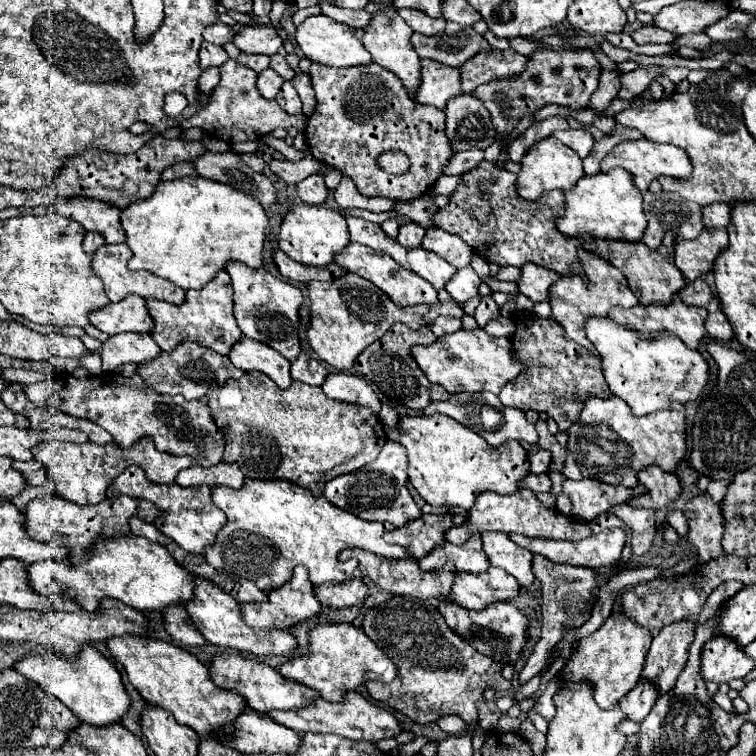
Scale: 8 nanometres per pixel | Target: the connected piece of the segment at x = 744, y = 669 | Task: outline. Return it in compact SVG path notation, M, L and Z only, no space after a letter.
M709 640L701 648L701 676L705 682L731 682L743 678L753 668L755 664L745 656L743 648L729 644L729 640Z

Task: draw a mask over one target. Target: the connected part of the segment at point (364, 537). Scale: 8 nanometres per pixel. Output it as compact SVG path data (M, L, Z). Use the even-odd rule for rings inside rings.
M247 479L241 490L217 486L213 488L213 502L227 514L227 524L217 534L213 548L209 546L205 550L205 560L229 576L253 580L263 592L271 592L291 580L297 564L309 570L309 580L315 586L351 580L358 561L351 558L339 562L339 552L347 548L361 548L395 560L413 558L407 548L385 542L383 536L395 530L393 524L359 520L351 512L337 508L323 496L313 496L307 488L293 482Z

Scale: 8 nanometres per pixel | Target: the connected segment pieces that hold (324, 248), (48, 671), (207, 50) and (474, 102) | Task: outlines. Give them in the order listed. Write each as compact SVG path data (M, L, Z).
M293 206L281 224L279 232L279 248L291 256L291 260L307 264L307 266L327 266L335 260L335 256L351 242L349 228L345 216L327 206Z
M93 646L85 648L85 652L81 652L81 660L75 662L55 654L29 654L15 664L15 670L25 678L37 682L51 696L59 698L69 710L75 712L81 722L91 726L119 724L131 706L131 698L121 682L121 674L117 672L115 664Z
M203 42L203 44L201 44L199 58L201 58L201 62L199 62L201 70L213 68L213 66L221 66L221 64L225 64L225 62L229 60L227 52L225 52L221 46L213 46L213 44L209 44L209 42Z
M459 94L455 98L449 100L447 108L445 108L445 126L447 126L447 136L453 142L453 152L463 152L463 150L485 150L493 144L495 140L495 128L491 122L491 114L485 108L485 104L471 94Z

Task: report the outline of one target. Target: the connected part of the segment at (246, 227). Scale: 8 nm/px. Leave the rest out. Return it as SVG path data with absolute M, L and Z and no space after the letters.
M197 176L161 182L147 200L139 200L137 204L129 204L129 208L121 210L121 224L127 234L127 246L133 250L129 270L149 270L155 276L171 280L183 290L199 290L231 260L245 262L253 268L263 264L263 244L269 218L265 208L251 196L229 188L227 184Z

